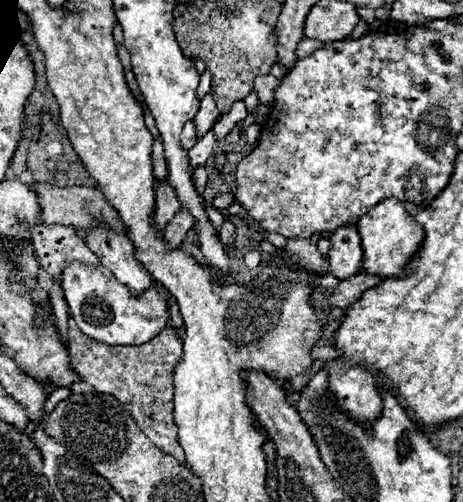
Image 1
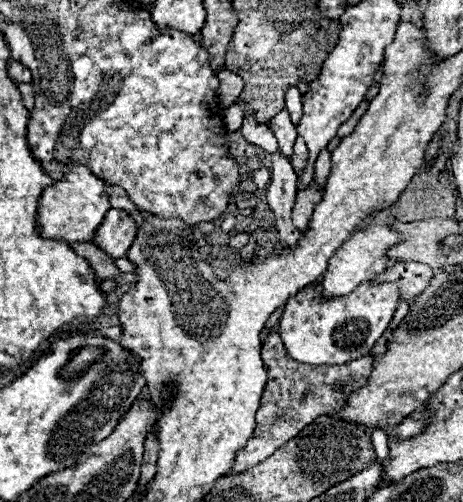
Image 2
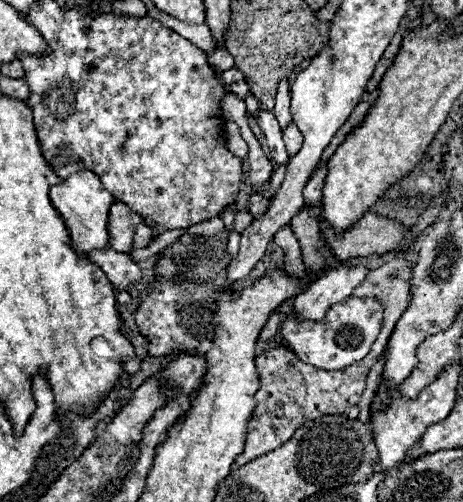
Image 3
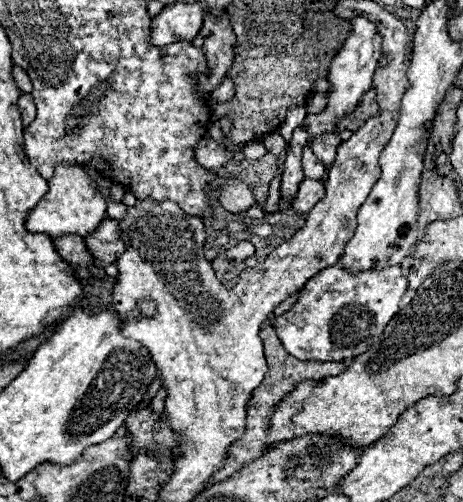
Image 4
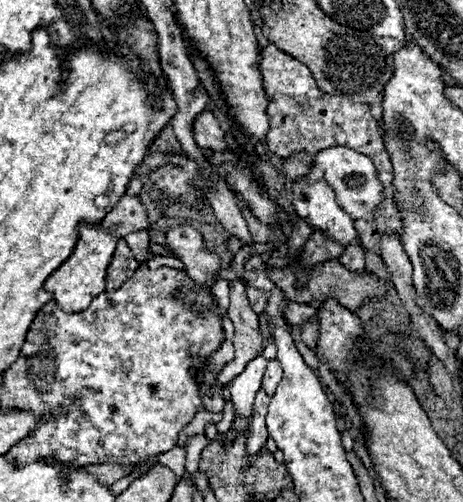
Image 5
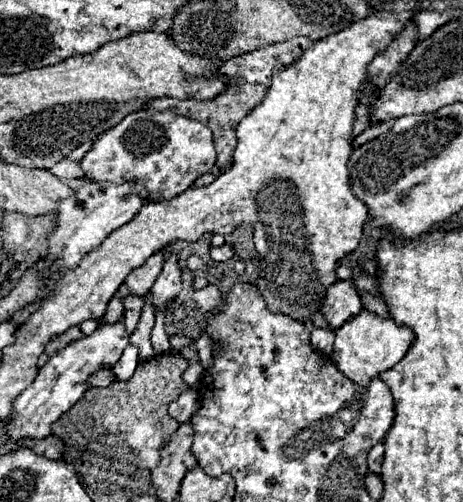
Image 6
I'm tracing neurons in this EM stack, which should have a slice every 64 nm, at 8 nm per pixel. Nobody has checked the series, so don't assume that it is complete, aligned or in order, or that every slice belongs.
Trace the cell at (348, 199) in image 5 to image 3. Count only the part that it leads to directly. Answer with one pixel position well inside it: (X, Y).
(345, 338)

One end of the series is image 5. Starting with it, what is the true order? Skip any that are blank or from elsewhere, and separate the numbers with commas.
5, 3, 1, 2, 6, 4

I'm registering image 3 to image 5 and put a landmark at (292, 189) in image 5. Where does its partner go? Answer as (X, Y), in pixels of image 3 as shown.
(284, 321)

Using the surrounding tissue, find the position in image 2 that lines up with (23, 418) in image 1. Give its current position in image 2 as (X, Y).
(401, 456)

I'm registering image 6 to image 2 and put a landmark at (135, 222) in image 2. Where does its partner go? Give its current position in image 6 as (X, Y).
(313, 310)

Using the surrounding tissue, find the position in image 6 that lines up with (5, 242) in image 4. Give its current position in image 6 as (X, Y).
(443, 333)

